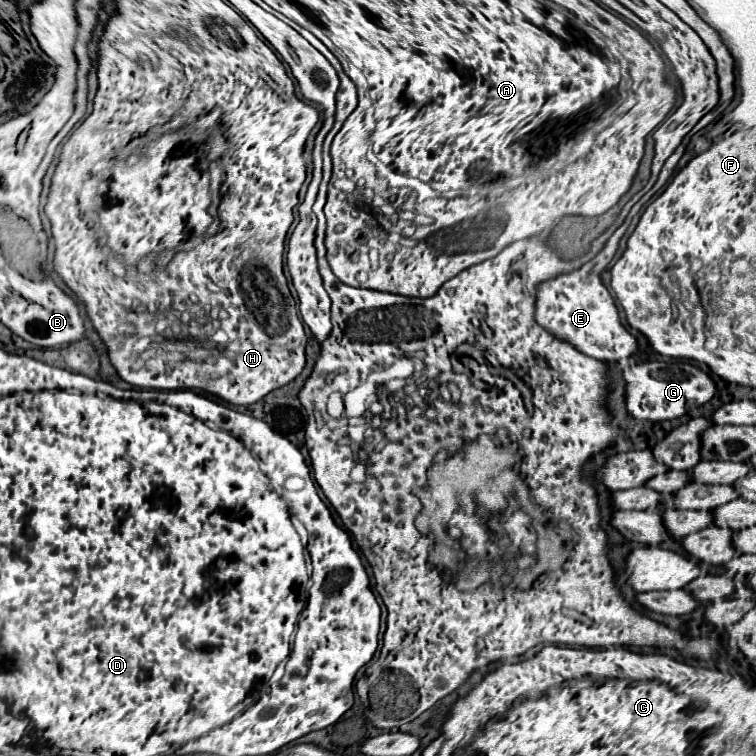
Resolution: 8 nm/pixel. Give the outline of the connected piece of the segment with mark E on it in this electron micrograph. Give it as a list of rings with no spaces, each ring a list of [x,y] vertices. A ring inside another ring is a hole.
[[[676,152],[666,160],[656,186],[642,196],[634,205],[634,208],[630,210],[622,226],[606,242],[606,248],[602,250],[602,254],[598,254],[592,262],[584,264],[580,270],[570,272],[570,274],[564,274],[564,276],[558,276],[556,280],[550,280],[548,284],[542,284],[540,286],[540,290],[538,290],[538,302],[536,302],[536,322],[540,326],[544,326],[546,330],[550,330],[554,336],[558,336],[558,338],[574,344],[580,352],[584,352],[584,354],[588,354],[592,358],[598,358],[598,360],[620,362],[620,360],[630,358],[630,356],[634,356],[638,352],[638,340],[622,324],[620,312],[616,308],[616,302],[614,302],[610,290],[602,284],[600,274],[606,270],[606,266],[610,264],[610,260],[618,252],[618,242],[620,242],[620,238],[624,236],[631,226],[634,216],[672,178],[674,168],[676,168]]]

